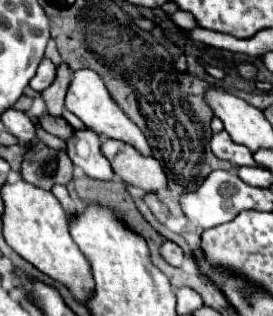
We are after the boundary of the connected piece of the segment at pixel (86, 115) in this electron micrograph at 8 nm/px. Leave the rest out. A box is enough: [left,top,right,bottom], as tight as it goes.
[66,68,152,156]

